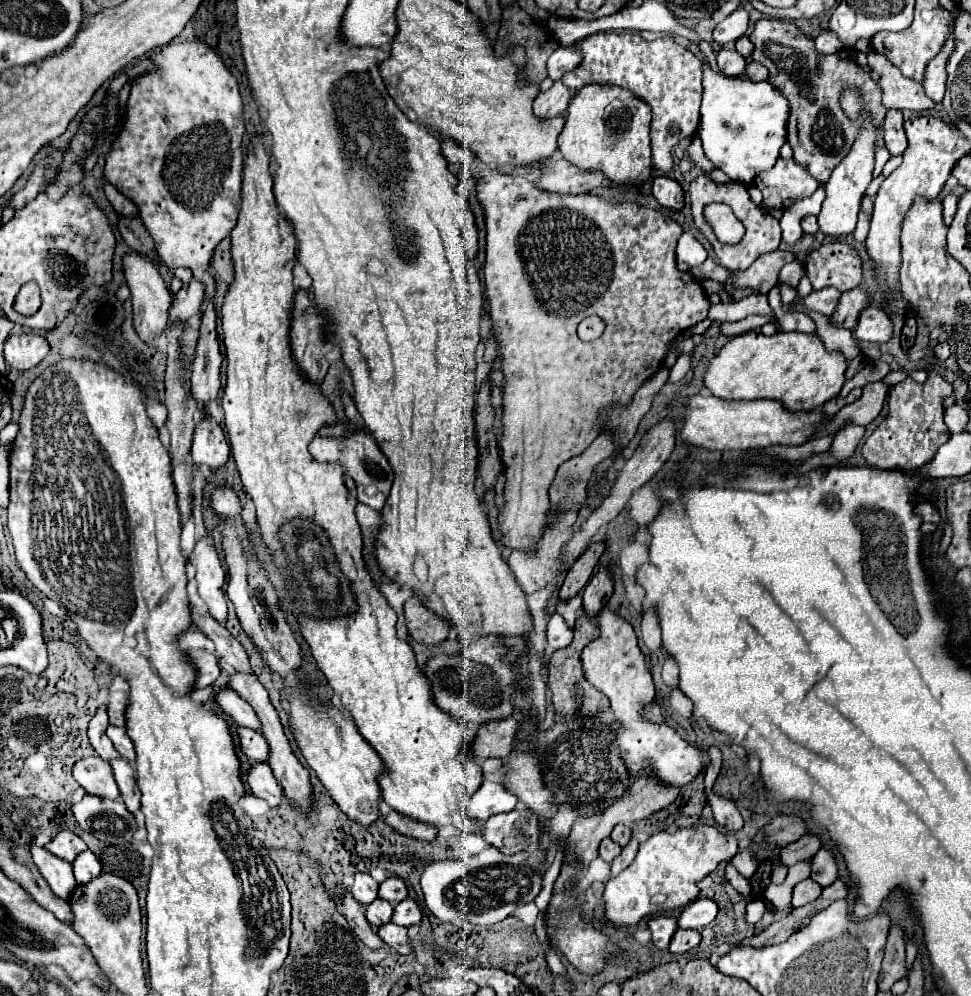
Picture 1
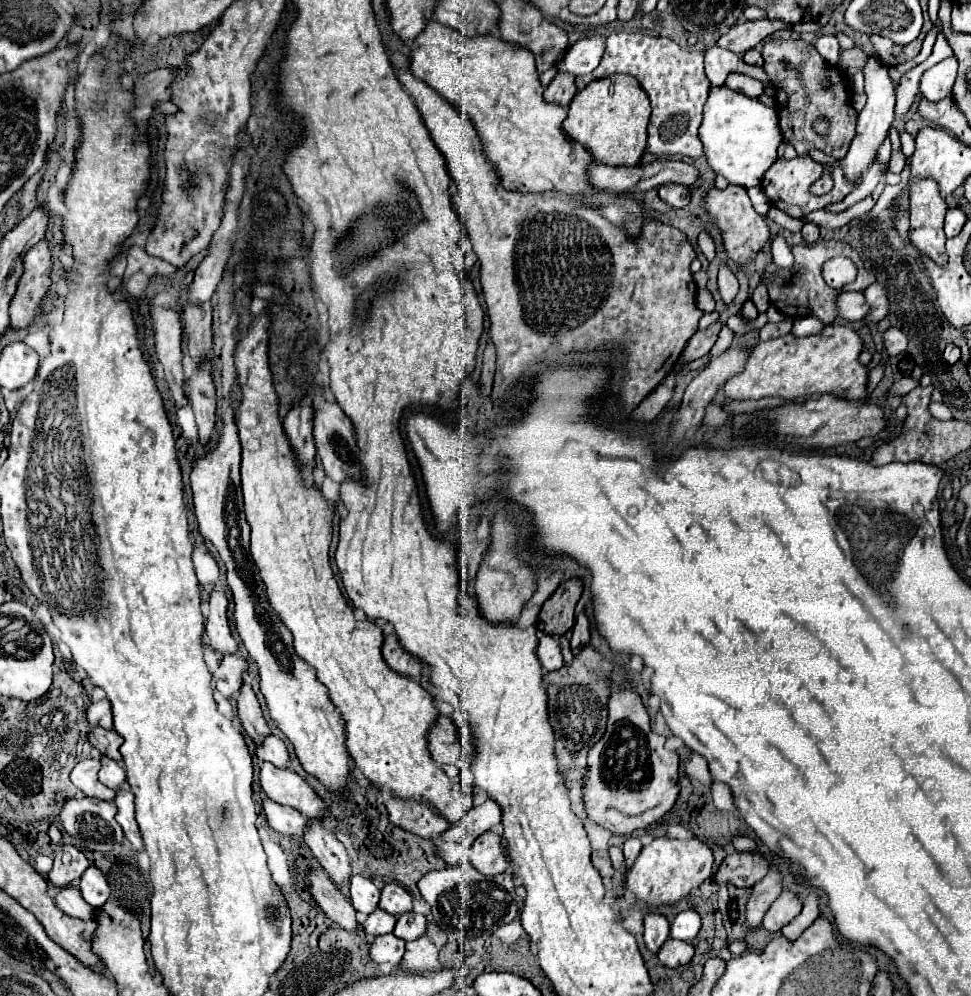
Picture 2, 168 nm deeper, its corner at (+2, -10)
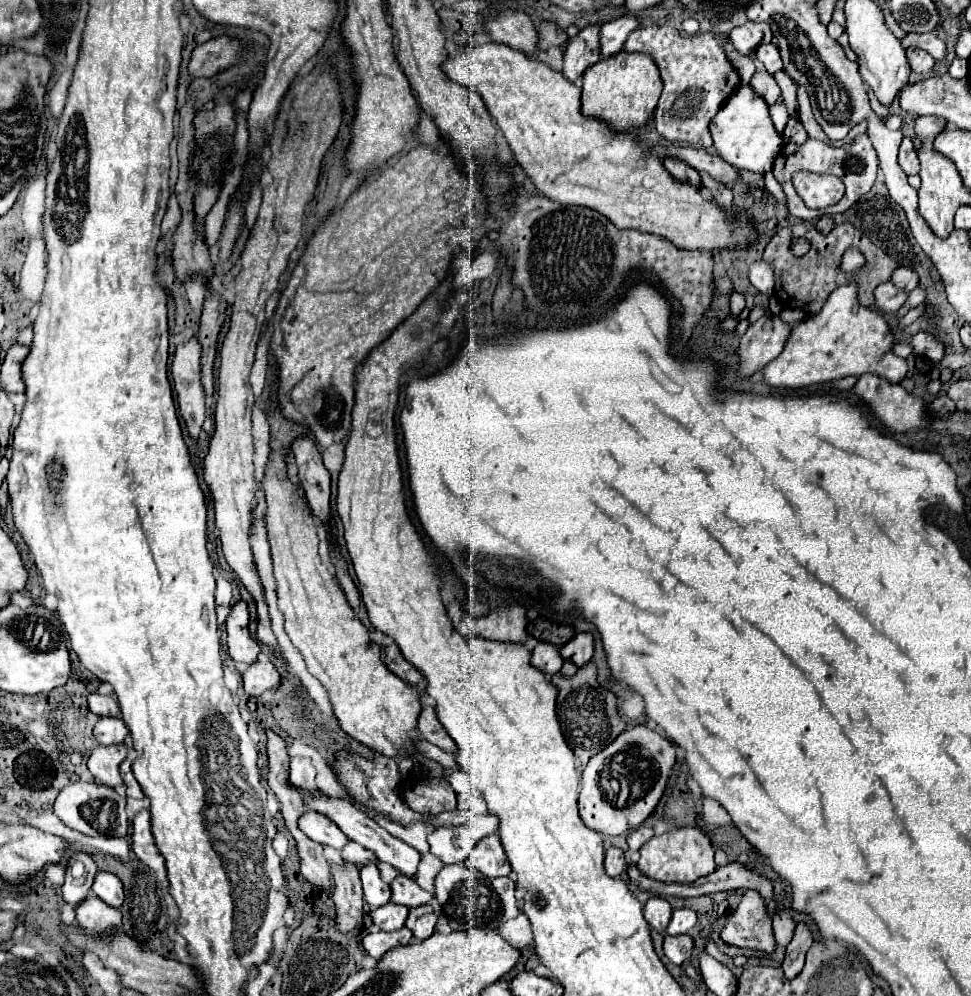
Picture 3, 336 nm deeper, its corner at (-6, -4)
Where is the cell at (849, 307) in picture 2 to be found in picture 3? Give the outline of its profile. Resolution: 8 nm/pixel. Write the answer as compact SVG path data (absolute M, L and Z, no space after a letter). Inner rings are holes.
M890 281L878 285L878 289L876 289L876 307L882 313L898 311L906 303L906 299L908 299L908 295L904 291L896 289L896 285L892 285Z

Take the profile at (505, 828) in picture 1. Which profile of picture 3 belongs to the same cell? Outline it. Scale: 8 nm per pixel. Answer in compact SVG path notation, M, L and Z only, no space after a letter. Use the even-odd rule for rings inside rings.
M488 835L480 843L476 843L468 857L468 863L486 877L506 877L512 871L508 865L508 857L504 857L498 835Z

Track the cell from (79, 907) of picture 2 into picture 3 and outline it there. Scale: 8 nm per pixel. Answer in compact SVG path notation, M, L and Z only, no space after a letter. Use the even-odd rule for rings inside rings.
M96 895L88 897L76 909L76 921L84 929L86 935L96 939L112 939L114 933L122 931L122 915L118 909L104 905Z

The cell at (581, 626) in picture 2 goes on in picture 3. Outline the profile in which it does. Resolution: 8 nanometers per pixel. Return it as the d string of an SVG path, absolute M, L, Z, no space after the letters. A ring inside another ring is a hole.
M580 633L572 641L568 641L564 647L560 647L560 657L570 659L576 667L586 665L592 659L594 653L594 643L590 633Z

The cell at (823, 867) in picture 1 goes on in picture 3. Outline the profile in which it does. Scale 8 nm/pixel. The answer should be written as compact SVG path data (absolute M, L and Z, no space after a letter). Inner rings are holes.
M798 925L790 945L786 947L786 959L782 963L786 979L794 979L802 971L804 957L806 957L806 951L810 949L810 945L812 945L810 929L806 925Z

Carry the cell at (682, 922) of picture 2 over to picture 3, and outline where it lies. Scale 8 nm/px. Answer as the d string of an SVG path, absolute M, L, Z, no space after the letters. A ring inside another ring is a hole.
M676 909L672 913L672 919L668 923L668 935L682 935L682 933L688 933L696 923L696 913L692 909Z

